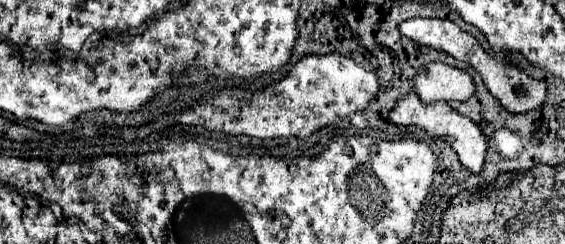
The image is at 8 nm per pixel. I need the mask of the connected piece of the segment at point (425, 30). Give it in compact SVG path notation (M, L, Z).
M410 18L410 20L400 24L400 30L406 38L412 38L418 44L432 46L436 50L442 50L442 52L454 56L456 60L462 60L462 62L470 64L476 72L480 72L480 76L482 76L484 84L488 86L488 90L492 92L492 96L498 98L508 112L524 114L524 112L532 112L532 110L538 110L538 108L544 106L544 102L546 102L546 80L536 80L532 76L524 74L520 68L492 58L478 44L478 40L474 36L460 30L454 22L440 20L440 18L432 18L432 20L428 20L428 18Z

